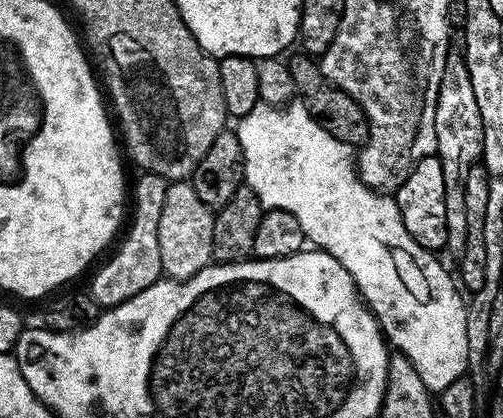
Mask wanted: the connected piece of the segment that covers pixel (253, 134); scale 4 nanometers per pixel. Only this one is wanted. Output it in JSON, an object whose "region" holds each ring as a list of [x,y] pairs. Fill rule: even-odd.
{"region":[[[259,103],[246,117],[240,118],[236,125],[235,132],[243,147],[243,159],[245,160],[244,184],[248,185],[251,191],[255,191],[255,195],[261,200],[265,209],[291,211],[291,215],[295,215],[295,219],[299,219],[299,227],[303,227],[306,242],[312,243],[316,248],[331,254],[345,268],[351,275],[351,279],[357,284],[357,292],[361,294],[365,304],[377,318],[377,324],[381,326],[388,344],[398,352],[403,353],[412,362],[427,390],[431,393],[440,393],[449,387],[455,379],[464,376],[469,366],[470,347],[467,337],[463,337],[463,317],[467,311],[465,301],[464,299],[462,301],[457,291],[457,289],[459,290],[458,284],[454,276],[452,279],[450,273],[433,258],[436,256],[430,250],[423,248],[419,243],[415,243],[415,239],[411,239],[411,235],[401,218],[396,200],[392,196],[377,192],[375,189],[368,189],[361,182],[361,178],[355,172],[355,157],[350,146],[345,145],[339,139],[335,139],[335,135],[331,135],[309,114],[309,108],[300,103],[290,103],[284,107]]]}

